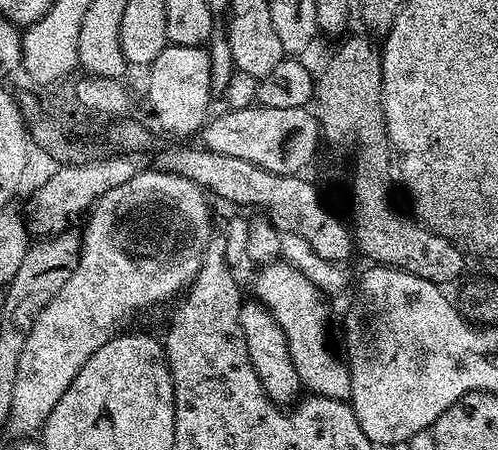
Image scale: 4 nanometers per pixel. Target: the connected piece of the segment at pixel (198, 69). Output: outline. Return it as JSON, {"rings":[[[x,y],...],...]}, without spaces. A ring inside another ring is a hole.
{"rings":[[[169,45],[146,68],[147,99],[155,119],[171,135],[191,135],[209,118],[211,107],[211,57],[206,46],[177,47]]]}

